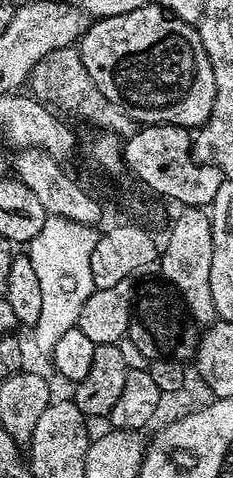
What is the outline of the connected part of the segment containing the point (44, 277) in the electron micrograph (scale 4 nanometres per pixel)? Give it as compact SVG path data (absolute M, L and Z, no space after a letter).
M46 217L39 236L27 243L27 256L35 276L39 276L39 288L43 292L43 312L31 327L33 342L39 349L51 352L55 343L63 337L67 328L76 326L83 304L93 295L90 256L94 251L99 234L92 226L76 223L75 220Z

